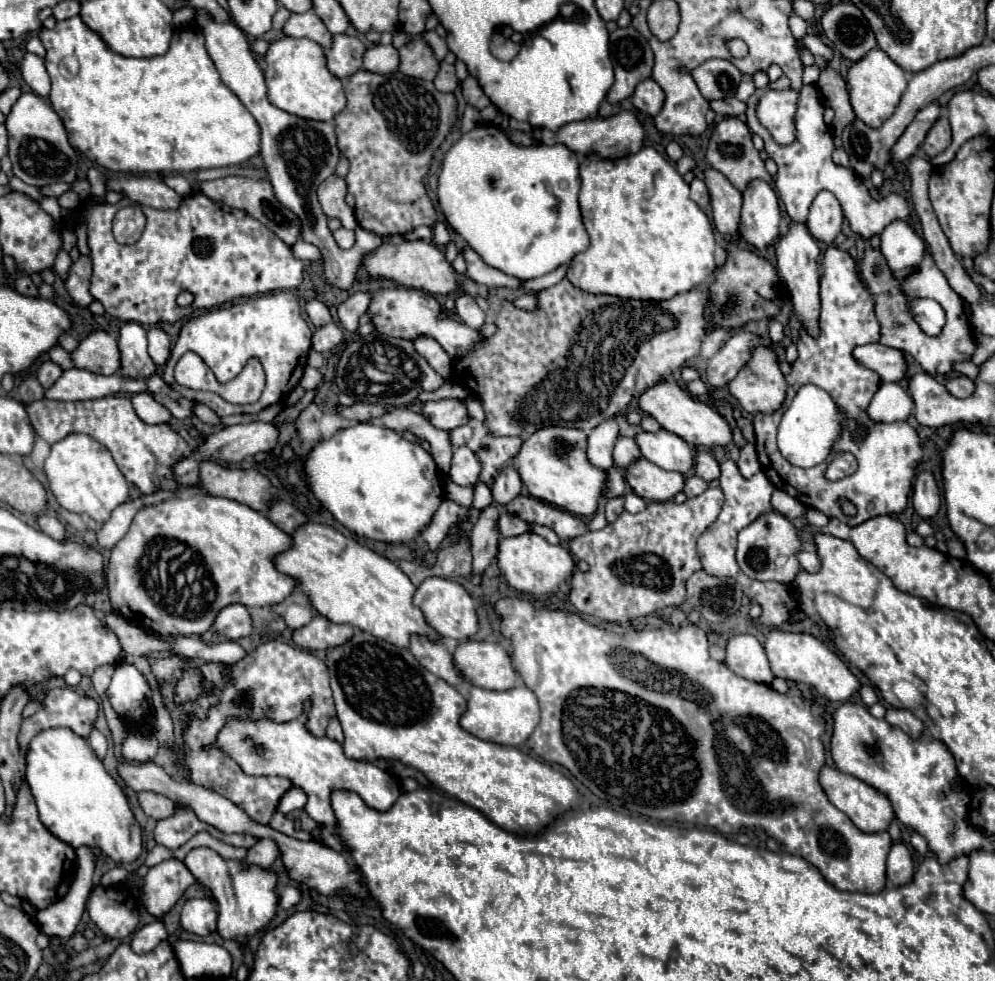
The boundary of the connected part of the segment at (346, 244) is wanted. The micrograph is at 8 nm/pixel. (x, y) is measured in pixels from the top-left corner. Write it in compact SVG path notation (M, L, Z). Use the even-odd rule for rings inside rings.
M339 227L339 229L333 233L333 237L335 237L335 241L337 241L337 245L339 245L341 249L351 249L353 243L355 243L355 231L345 229L345 227Z

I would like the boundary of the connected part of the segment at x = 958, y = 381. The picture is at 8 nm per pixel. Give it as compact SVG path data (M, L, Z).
M965 375L949 377L947 383L945 383L945 387L951 391L951 395L955 395L959 399L965 399L965 397L969 397L969 395L975 393L975 383L969 377L965 377Z

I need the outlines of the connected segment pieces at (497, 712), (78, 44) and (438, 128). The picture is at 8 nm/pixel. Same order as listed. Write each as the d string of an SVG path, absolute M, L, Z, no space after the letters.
M521 683L509 691L487 691L481 687L471 687L469 699L467 699L467 709L463 711L459 723L465 731L469 731L471 735L475 735L483 741L517 747L517 745L525 743L525 739L533 733L533 729L539 723L537 697L533 695L533 691L529 691Z
M77 15L73 19L65 19L65 21L59 21L53 29L45 29L41 27L37 31L39 39L43 41L45 49L47 49L47 55L45 55L45 67L47 67L47 73L51 77L51 103L53 103L53 109L55 113L61 117L61 121L65 123L65 129L69 133L69 141L75 149L79 149L89 161L97 163L99 167L105 167L109 171L117 171L117 173L151 173L151 171L163 171L163 173L169 173L169 171L199 171L199 169L213 169L213 167L227 167L227 165L239 165L243 161L247 161L249 157L257 155L259 153L259 127L257 127L257 121L251 117L251 113L241 105L241 101L235 97L235 93L221 81L213 61L209 59L209 53L203 45L203 35L201 31L193 29L193 27L185 27L185 29L177 29L173 33L173 39L171 39L171 47L165 55L161 57L123 57L115 51L111 51L107 47L107 43L95 33L91 31L83 19Z
M365 69L355 71L343 79L347 107L333 119L337 133L337 147L349 161L347 191L355 195L357 223L381 237L401 235L419 225L433 227L437 213L423 187L423 177L429 171L433 151L443 143L451 125L457 119L457 99L453 93L441 93L431 81L407 77L399 71L379 75Z

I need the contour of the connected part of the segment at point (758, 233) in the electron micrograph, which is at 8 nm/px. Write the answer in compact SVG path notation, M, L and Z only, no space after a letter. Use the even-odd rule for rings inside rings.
M761 179L751 181L743 193L739 227L743 241L757 249L765 249L779 239L779 223L781 211L775 191Z

